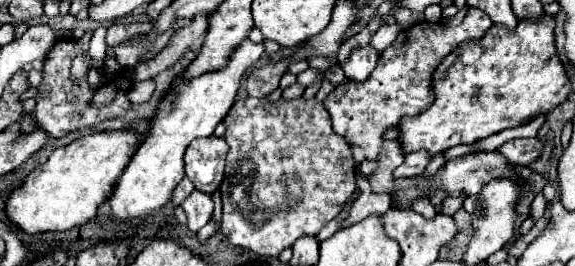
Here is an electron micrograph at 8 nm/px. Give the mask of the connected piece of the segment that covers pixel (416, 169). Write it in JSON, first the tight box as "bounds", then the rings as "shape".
{"bounds":[393,150,429,180],"shape":[[[425,150],[411,152],[411,154],[405,156],[403,164],[393,172],[393,176],[395,176],[395,180],[399,180],[399,178],[413,178],[417,174],[423,174],[427,164],[429,164],[429,154]]]}

